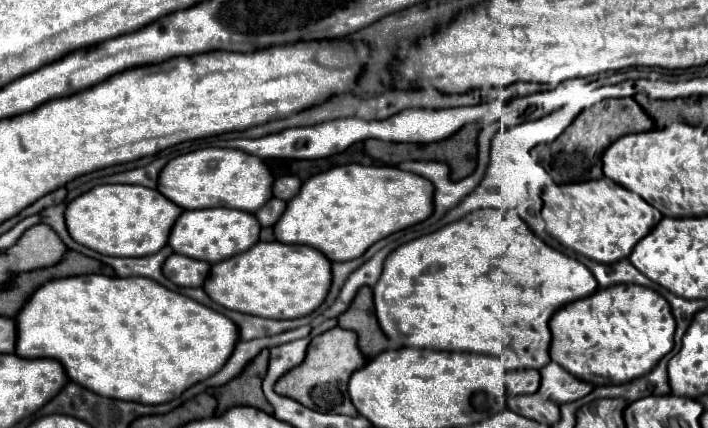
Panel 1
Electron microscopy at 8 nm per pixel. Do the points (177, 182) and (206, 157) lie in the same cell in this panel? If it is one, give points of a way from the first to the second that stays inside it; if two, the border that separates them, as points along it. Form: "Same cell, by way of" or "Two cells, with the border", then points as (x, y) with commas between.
Same cell, by way of (198, 159)

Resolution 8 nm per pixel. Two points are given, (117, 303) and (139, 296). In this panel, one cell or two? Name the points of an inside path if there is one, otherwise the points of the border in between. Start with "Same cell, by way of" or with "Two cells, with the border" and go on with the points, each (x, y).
Same cell, by way of (139, 292)

